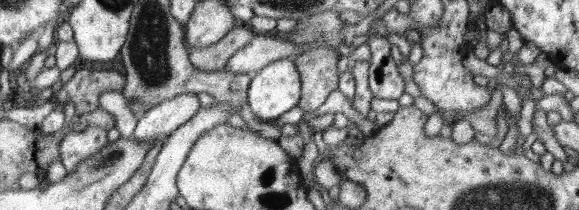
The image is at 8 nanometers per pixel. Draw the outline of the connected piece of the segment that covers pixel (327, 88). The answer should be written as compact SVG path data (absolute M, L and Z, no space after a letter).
M320 47L294 58L301 82L301 99L297 105L304 112L320 108L330 92L339 89L339 57L335 50Z

